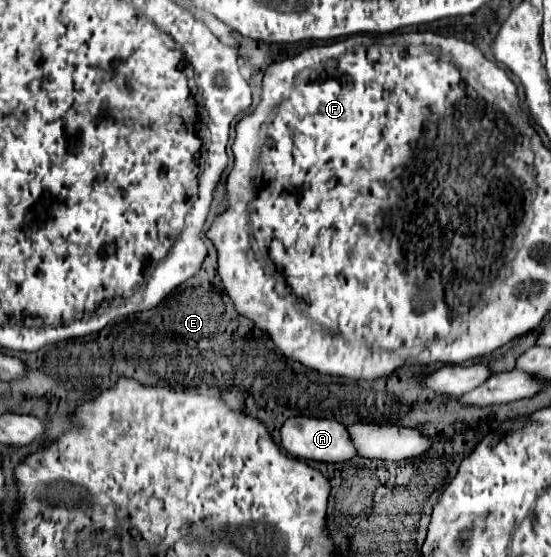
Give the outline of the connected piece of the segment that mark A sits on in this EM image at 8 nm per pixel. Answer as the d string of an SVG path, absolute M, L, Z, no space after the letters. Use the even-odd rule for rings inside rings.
M290 417L282 429L282 447L300 459L310 459L310 461L326 461L326 463L344 463L354 459L356 447L352 445L352 437L348 437L346 425L334 421L334 419L316 419L316 417Z

